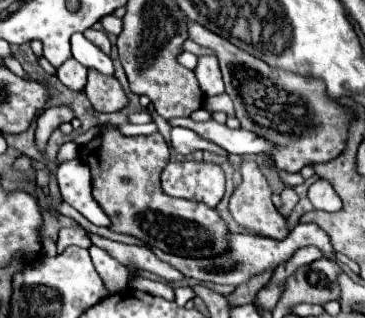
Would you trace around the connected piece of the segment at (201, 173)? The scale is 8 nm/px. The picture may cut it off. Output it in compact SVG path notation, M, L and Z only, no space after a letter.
M169 162L161 174L161 186L169 196L203 202L211 208L223 198L225 174L217 164Z

